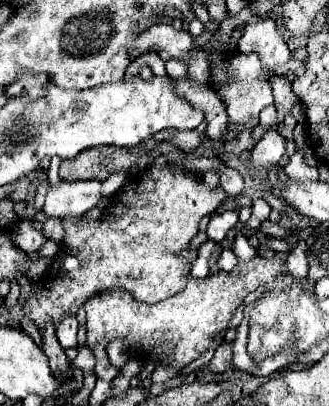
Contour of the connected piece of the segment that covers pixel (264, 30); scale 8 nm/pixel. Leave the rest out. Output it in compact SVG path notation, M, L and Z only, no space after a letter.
M269 17L247 23L237 49L239 53L257 53L261 59L271 59L275 65L281 65L291 57L287 43L275 29L275 21Z

